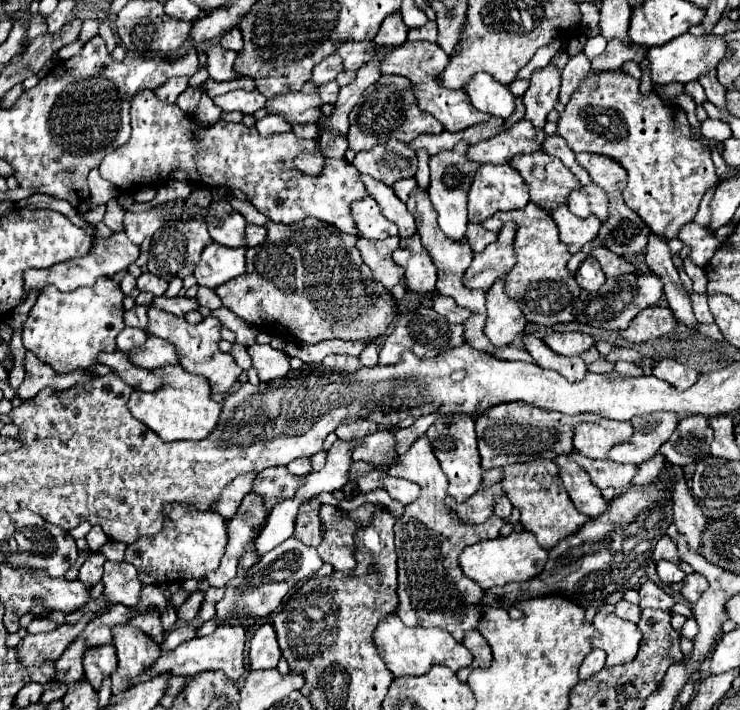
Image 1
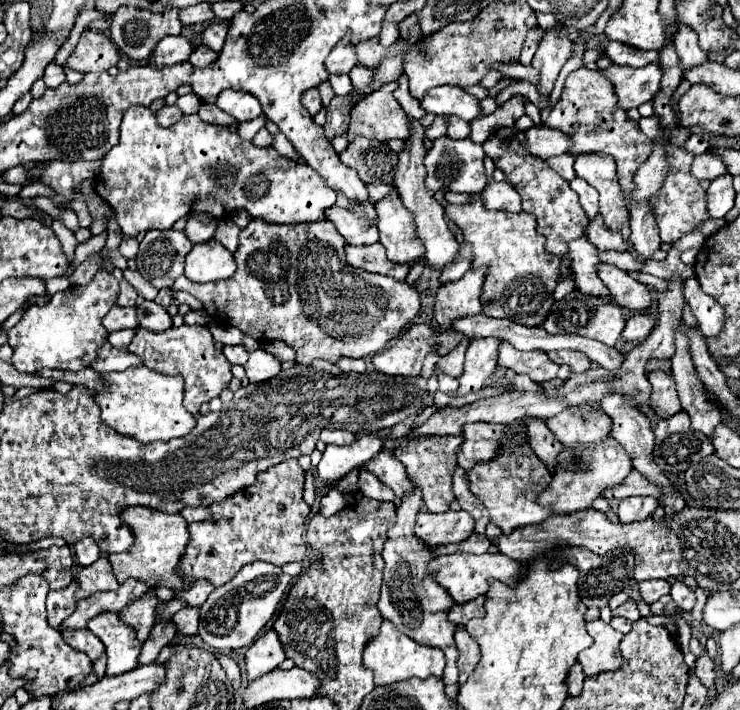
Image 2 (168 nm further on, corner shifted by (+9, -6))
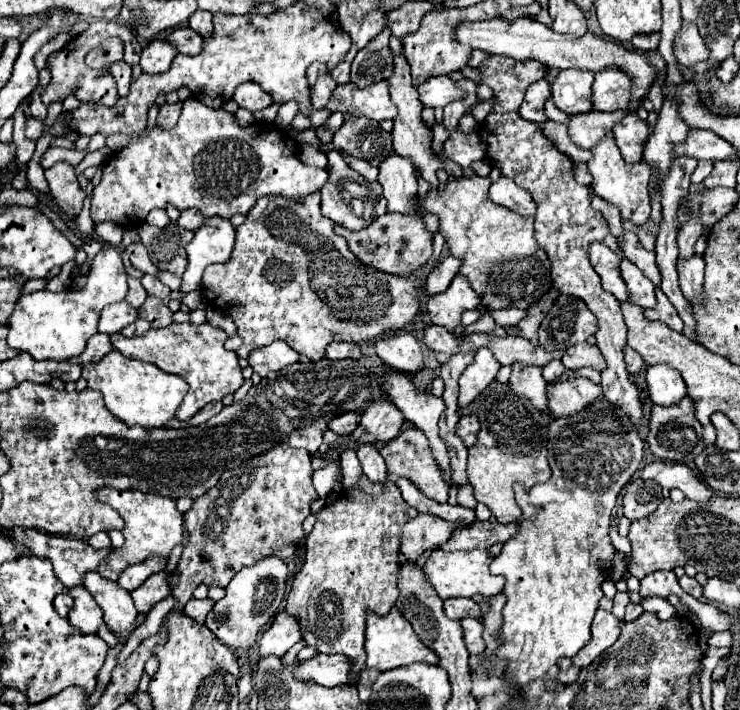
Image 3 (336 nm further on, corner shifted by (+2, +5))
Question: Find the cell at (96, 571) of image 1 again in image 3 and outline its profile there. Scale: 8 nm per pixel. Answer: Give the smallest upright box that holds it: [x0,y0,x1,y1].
[55,594,73,616]

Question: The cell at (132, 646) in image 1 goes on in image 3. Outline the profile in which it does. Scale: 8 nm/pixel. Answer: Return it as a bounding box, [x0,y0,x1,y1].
[83,572,137,638]

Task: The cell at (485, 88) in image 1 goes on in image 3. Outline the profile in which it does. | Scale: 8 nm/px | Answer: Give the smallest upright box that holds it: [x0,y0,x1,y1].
[419,76,461,108]

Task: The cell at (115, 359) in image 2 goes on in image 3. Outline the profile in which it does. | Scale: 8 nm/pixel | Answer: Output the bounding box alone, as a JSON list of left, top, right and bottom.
[73,334,111,364]

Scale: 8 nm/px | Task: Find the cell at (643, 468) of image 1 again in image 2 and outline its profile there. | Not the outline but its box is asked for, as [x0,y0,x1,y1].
[618,497,658,523]

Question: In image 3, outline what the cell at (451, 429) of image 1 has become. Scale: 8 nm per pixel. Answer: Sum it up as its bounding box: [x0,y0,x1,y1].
[379,428,449,504]

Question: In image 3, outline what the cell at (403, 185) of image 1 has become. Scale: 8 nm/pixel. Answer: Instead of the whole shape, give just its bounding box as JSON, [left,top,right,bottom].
[341,152,377,182]

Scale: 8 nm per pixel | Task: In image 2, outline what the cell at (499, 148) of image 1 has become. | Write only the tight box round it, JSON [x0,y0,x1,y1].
[524,125,570,161]

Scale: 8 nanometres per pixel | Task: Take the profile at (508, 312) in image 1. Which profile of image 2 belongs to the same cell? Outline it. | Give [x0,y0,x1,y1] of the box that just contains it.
[454,339,502,395]

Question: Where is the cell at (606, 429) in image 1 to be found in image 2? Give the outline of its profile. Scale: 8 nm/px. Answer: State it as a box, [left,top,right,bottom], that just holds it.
[546,407,612,447]

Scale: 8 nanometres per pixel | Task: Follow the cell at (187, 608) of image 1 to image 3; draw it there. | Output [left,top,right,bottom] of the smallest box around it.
[183,598,215,622]

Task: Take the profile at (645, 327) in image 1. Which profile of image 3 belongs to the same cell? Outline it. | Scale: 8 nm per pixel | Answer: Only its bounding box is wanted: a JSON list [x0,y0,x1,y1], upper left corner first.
[645,288,683,332]

